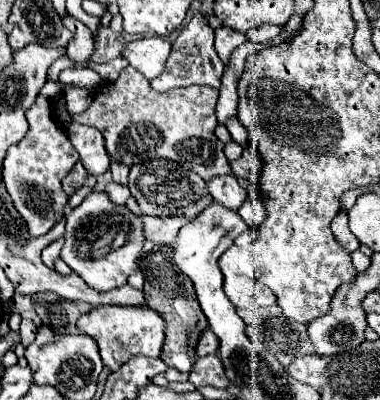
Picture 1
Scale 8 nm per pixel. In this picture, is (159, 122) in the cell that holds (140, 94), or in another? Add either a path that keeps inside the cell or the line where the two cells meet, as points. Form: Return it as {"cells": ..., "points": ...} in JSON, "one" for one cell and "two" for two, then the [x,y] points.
{"cells":"one","points":[[148,110]]}

